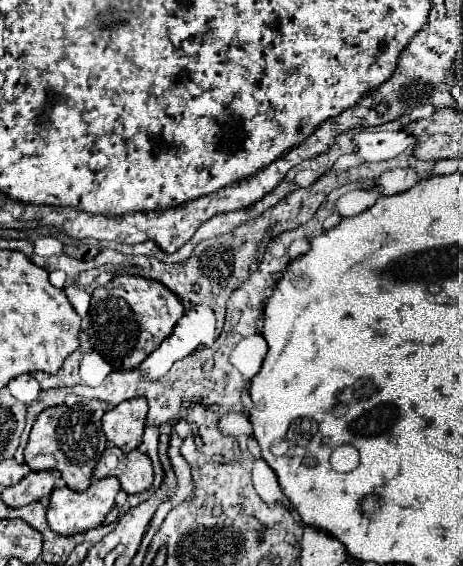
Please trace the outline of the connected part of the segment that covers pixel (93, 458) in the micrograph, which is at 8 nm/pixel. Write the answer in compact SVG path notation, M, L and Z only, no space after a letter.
M85 404L75 406L55 406L47 408L39 414L29 434L29 442L25 446L25 464L33 472L39 470L59 470L61 478L67 482L69 488L75 492L83 492L89 488L95 464L99 462L105 450L105 434L101 430L101 412L93 412Z

